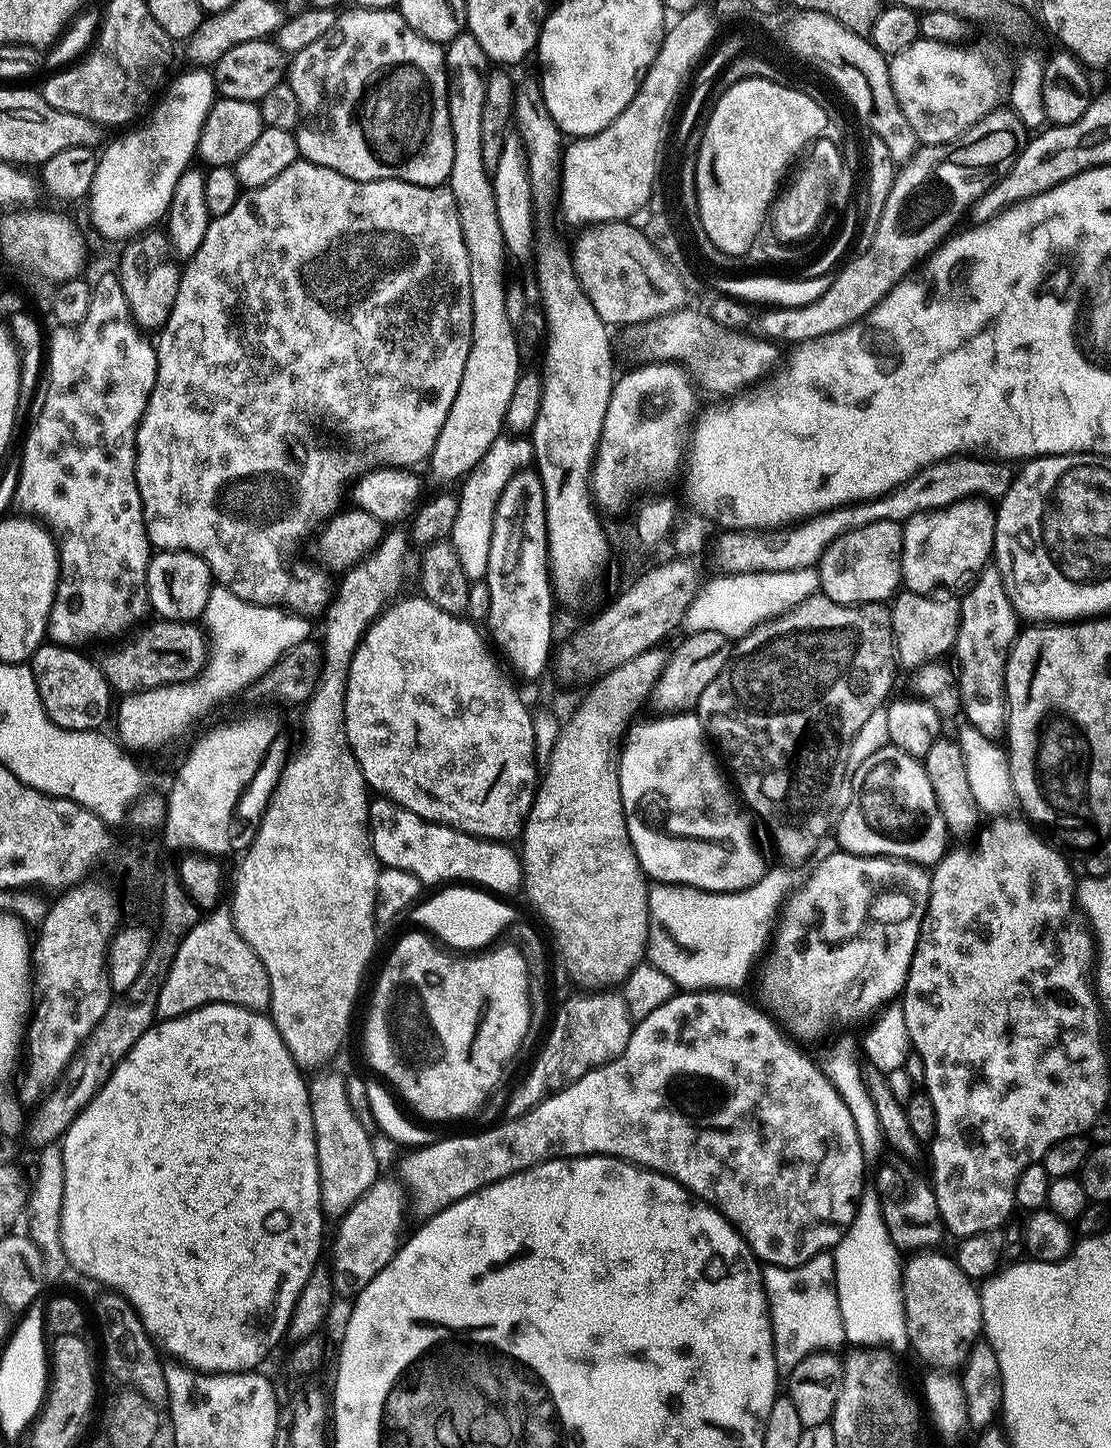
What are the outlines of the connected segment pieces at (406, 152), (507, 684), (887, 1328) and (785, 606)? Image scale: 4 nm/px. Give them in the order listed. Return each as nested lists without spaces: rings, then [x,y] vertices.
[[[355,6],[349,12],[340,12],[334,26],[318,38],[318,42],[310,42],[306,50],[298,50],[291,57],[286,68],[286,82],[294,90],[294,98],[298,98],[298,114],[300,121],[296,123],[294,135],[300,156],[311,164],[326,166],[330,170],[338,170],[338,174],[346,174],[346,178],[355,180],[405,180],[418,186],[439,188],[450,174],[450,166],[454,166],[454,134],[450,126],[450,110],[448,109],[448,69],[444,66],[445,49],[411,28],[399,11],[366,10]]]
[[[420,594],[394,604],[385,607],[368,627],[364,639],[356,647],[348,671],[348,689],[344,699],[344,733],[350,750],[362,770],[364,782],[373,793],[391,800],[394,804],[400,804],[406,810],[421,816],[423,820],[431,820],[433,824],[444,824],[448,828],[456,828],[477,838],[512,842],[515,836],[517,839],[524,831],[524,822],[528,818],[528,811],[532,809],[532,797],[536,795],[538,787],[534,726],[531,724],[529,705],[524,705],[523,698],[516,693],[515,686],[500,669],[501,661],[494,655],[485,633],[481,629],[480,633],[471,619],[447,613]]]
[[[876,1190],[865,1191],[854,1222],[836,1244],[836,1293],[844,1323],[844,1338],[852,1346],[883,1346],[889,1350],[909,1347],[904,1317],[901,1249],[890,1238]]]
[[[815,567],[799,568],[798,570],[786,570],[785,572],[755,572],[754,574],[716,574],[713,580],[708,580],[699,585],[696,596],[684,609],[682,628],[685,633],[705,632],[714,630],[718,634],[729,638],[739,638],[747,632],[763,624],[764,621],[787,612],[788,609],[804,603],[809,596],[817,595],[820,587],[820,574]]]

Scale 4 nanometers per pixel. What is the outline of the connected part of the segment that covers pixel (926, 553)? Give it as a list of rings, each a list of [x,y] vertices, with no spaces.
[[[984,498],[962,499],[903,521],[902,584],[907,591],[932,594],[935,588],[963,589],[975,581],[989,563],[996,542],[996,508],[988,504]]]

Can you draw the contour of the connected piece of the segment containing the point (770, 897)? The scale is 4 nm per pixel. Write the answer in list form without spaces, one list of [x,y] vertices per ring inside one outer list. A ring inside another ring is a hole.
[[[802,856],[800,860],[779,861],[776,866],[771,865],[765,871],[758,883],[741,892],[704,892],[701,888],[686,888],[683,884],[653,883],[648,890],[647,959],[652,966],[672,979],[677,989],[693,992],[740,990],[752,968],[752,960],[767,947],[771,918],[773,921],[785,898],[795,887],[796,872],[801,871],[809,860],[807,856]]]

